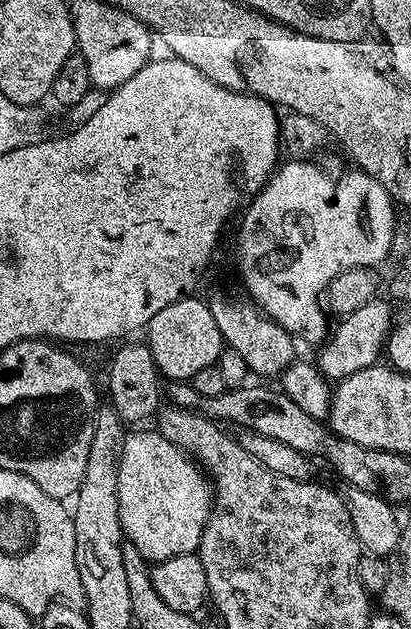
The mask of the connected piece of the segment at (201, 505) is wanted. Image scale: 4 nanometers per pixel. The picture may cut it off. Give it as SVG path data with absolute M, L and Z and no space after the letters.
M138 428L135 434L127 433L122 439L122 455L118 458L118 511L120 512L120 524L122 525L122 533L125 539L132 544L136 544L136 548L142 553L142 557L147 563L157 564L168 560L172 556L184 556L185 554L195 553L200 544L200 540L204 536L204 528L206 521L210 518L210 507L212 505L212 486L208 481L207 475L203 473L197 462L188 454L183 454L182 449L176 444L172 444L168 440L164 440L164 436L160 436L157 429L154 428Z

